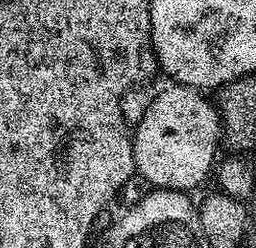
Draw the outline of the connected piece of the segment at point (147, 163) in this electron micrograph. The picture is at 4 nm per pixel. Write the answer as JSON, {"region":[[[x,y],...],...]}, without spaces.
{"region":[[[166,85],[159,90],[156,101],[152,101],[152,105],[148,108],[148,113],[144,113],[144,117],[140,117],[138,123],[133,124],[132,138],[134,141],[134,169],[139,176],[143,175],[144,178],[150,182],[149,186],[154,189],[161,189],[163,191],[184,191],[187,193],[193,192],[193,187],[198,187],[202,182],[211,178],[208,169],[219,158],[218,143],[220,144],[220,136],[222,133],[222,125],[218,117],[217,106],[213,102],[210,103],[205,99],[203,92],[197,87],[179,87],[177,85]]]}

